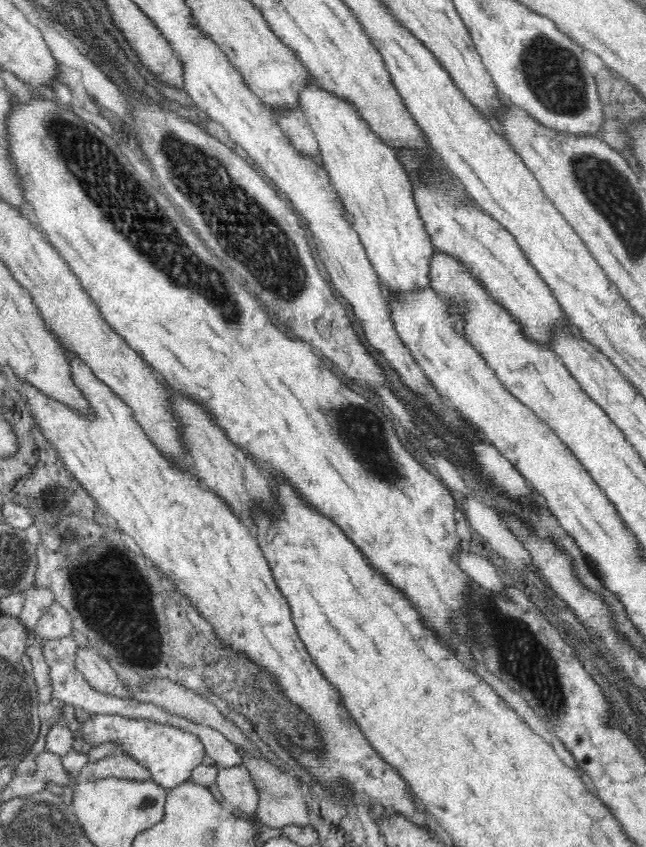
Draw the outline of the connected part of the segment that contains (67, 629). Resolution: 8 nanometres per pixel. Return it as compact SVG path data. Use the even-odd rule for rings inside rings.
M54 602L41 614L34 632L45 641L71 636L74 627L71 618L64 607Z

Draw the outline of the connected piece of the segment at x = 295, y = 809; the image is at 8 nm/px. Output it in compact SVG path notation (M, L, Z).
M242 749L238 751L242 757L241 765L250 773L250 778L258 793L258 806L255 812L256 824L279 830L286 825L306 826L306 824L310 824L307 805L304 802L302 792L300 792L300 786L296 784L296 780L269 763L266 758L252 757L250 753L242 751Z

